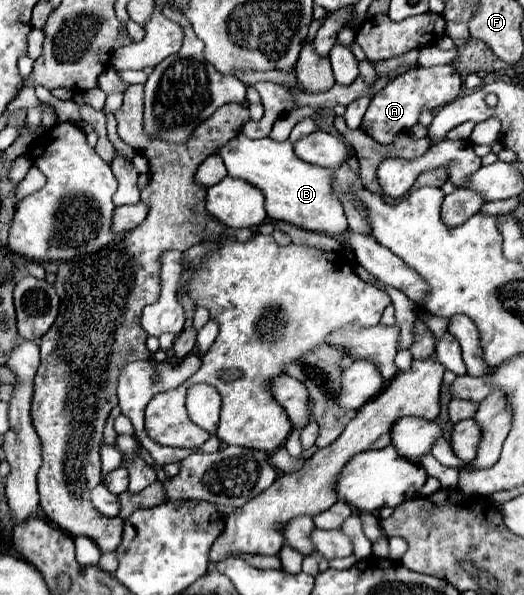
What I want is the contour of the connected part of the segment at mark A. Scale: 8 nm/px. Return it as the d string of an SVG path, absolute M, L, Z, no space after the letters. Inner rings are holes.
M453 64L431 66L431 68L419 66L413 70L407 70L405 74L391 80L381 92L377 92L375 98L371 98L369 108L361 122L361 130L365 130L365 134L369 134L373 140L387 146L391 144L391 140L395 140L399 132L409 132L417 124L423 108L429 108L431 112L435 112L437 108L455 100L457 94L461 92L461 84L463 84L461 76Z

